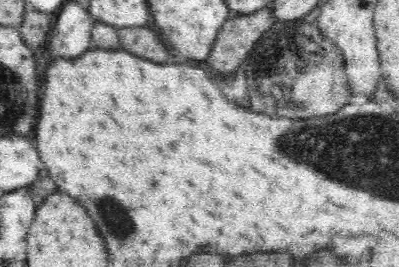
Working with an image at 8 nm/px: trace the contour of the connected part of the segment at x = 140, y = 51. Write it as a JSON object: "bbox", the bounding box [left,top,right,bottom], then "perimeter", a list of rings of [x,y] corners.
{"bbox":[118,26,169,64],"perimeter":[[[148,26],[139,28],[118,28],[119,45],[142,59],[166,64],[169,53],[160,37],[149,29]]]}

